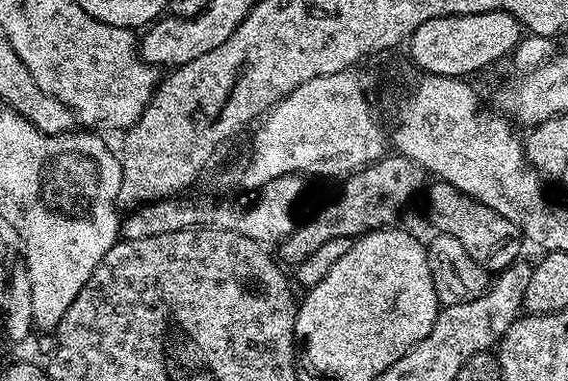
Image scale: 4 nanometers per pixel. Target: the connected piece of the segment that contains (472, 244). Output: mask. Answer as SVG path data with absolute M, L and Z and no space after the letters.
M434 182L434 187L429 191L429 219L437 226L436 230L442 235L455 237L463 249L476 263L483 265L490 273L500 273L506 267L518 262L523 244L521 228L517 227L507 217L495 213L495 209L487 209L479 201L459 193L455 185L450 183Z

